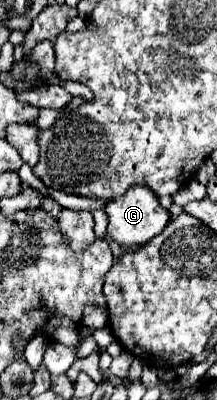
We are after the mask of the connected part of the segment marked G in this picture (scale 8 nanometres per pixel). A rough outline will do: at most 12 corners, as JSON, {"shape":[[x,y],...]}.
{"shape":[[129,188],[105,206],[107,234],[143,246],[169,222],[149,188]]}

